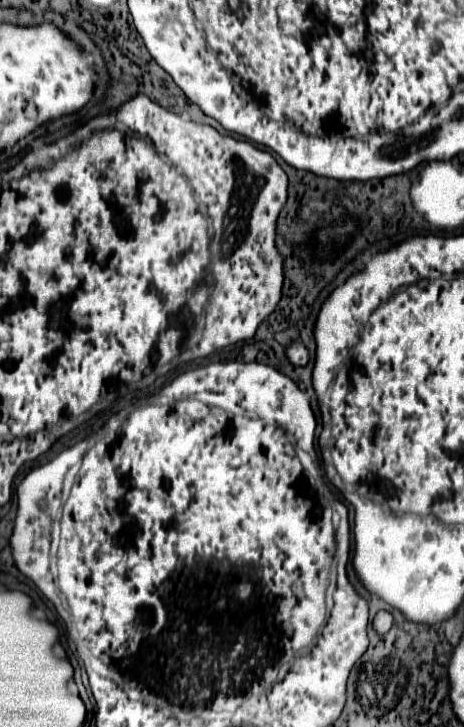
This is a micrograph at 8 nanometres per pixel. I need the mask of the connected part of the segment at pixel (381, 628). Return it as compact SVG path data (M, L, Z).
M381 610L375 620L373 620L373 628L379 632L379 634L385 634L389 628L393 626L393 614L387 612L387 610Z

